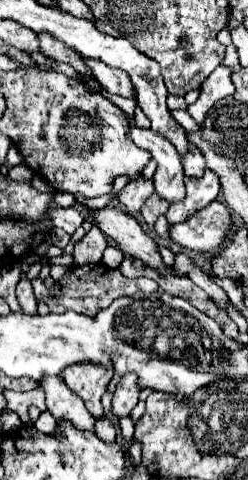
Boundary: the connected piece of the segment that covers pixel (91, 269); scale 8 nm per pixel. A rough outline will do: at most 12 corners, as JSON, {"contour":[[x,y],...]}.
{"contour":[[103,262],[71,266],[45,286],[31,280],[51,312],[89,318],[121,296],[155,292],[149,278],[129,280]]}

